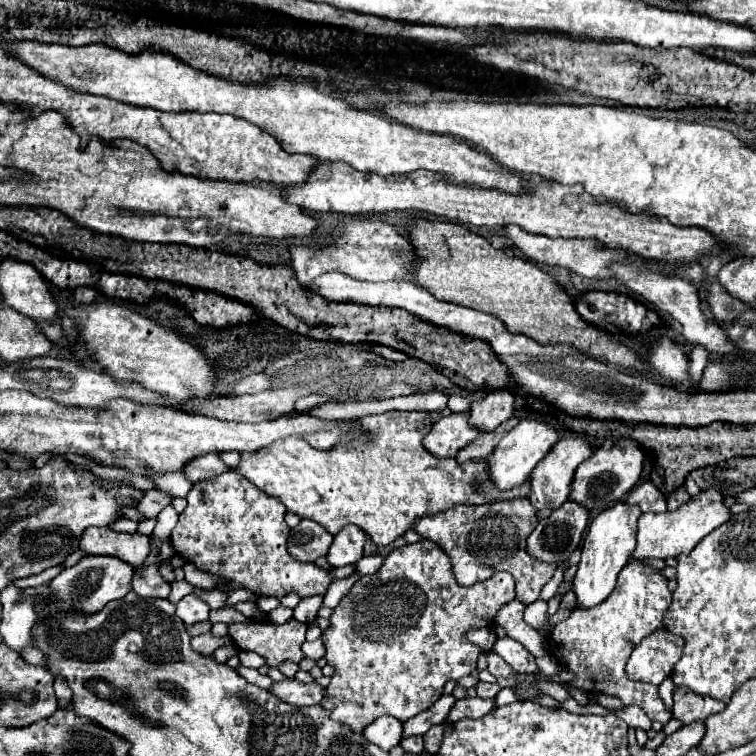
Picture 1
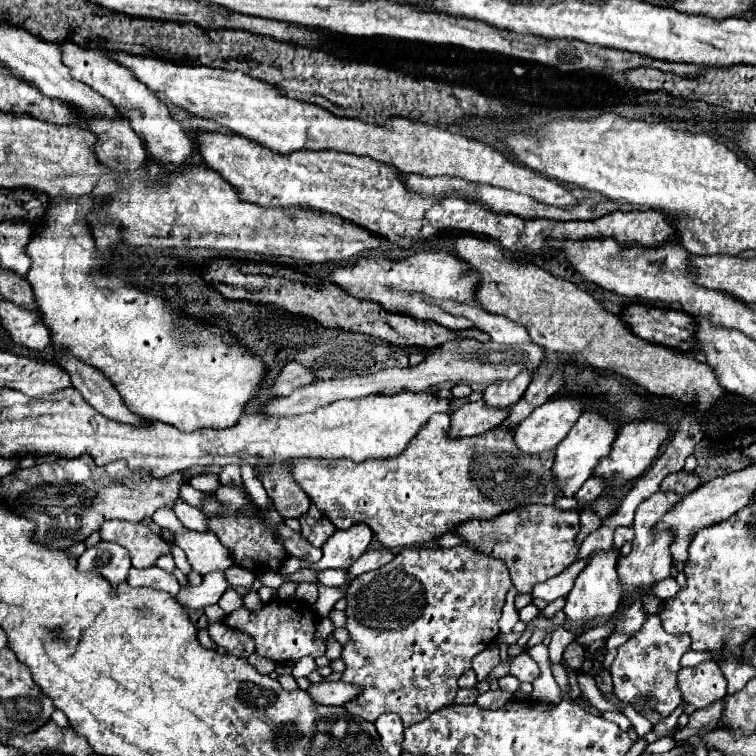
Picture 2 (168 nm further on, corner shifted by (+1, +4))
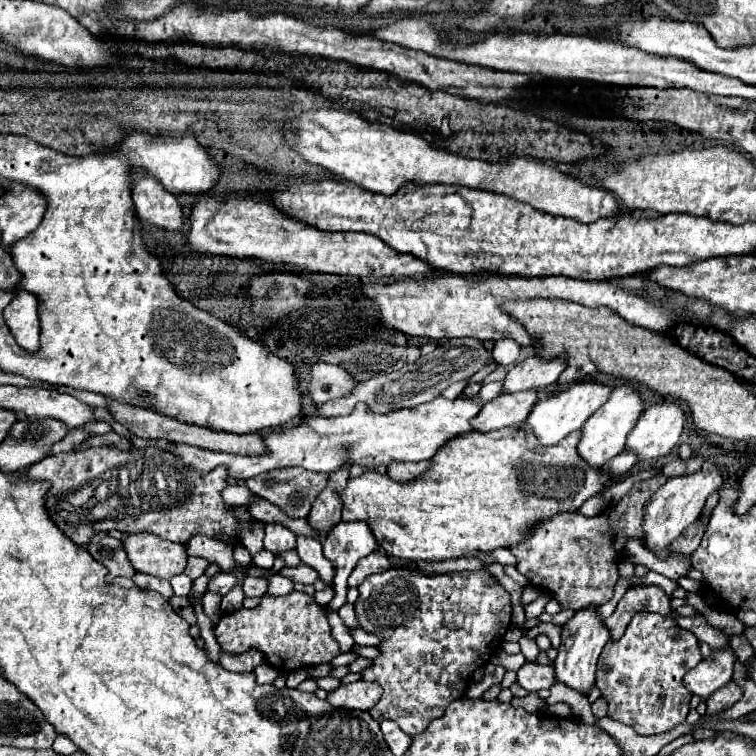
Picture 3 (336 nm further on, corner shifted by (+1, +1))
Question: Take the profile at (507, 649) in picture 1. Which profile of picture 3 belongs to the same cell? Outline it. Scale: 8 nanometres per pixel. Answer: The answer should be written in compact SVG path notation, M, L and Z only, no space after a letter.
M525 662L517 670L517 682L527 690L527 692L537 692L543 688L549 688L555 680L555 670L551 666L543 666L537 662Z

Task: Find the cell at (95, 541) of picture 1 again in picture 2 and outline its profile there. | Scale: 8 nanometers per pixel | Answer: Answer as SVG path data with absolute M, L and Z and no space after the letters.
M105 521L101 527L101 539L113 541L129 549L133 567L147 569L155 565L161 555L171 553L171 545L163 541L157 533L153 533L147 523L131 523L131 521Z

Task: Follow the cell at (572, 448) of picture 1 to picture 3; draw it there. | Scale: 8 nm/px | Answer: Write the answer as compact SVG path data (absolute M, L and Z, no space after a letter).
M627 384L613 390L609 400L581 428L581 440L577 444L577 452L581 460L585 460L593 468L599 468L607 464L613 456L623 452L625 438L633 430L633 424L637 422L639 414L641 414L641 398Z

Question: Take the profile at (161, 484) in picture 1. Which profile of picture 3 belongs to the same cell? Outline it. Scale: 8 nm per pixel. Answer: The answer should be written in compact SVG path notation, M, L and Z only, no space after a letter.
M233 484L233 486L223 488L221 496L223 496L225 504L229 504L229 506L247 506L249 500L251 500L251 492L249 492L249 488L239 486L239 484Z

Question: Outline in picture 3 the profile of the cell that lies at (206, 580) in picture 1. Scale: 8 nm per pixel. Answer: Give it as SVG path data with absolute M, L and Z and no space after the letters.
M253 576L245 578L245 584L243 584L245 596L249 596L249 598L253 598L253 596L263 596L265 590L267 590L267 580L265 580L265 578L253 578Z

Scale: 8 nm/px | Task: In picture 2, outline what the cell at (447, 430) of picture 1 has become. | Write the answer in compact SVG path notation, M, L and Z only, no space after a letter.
M485 401L465 403L451 415L451 437L467 437L467 435L481 435L505 421L509 409L489 409Z

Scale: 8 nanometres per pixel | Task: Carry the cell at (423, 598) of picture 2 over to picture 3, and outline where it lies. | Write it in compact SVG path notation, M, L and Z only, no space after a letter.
M389 568L363 580L355 602L355 614L361 628L371 634L377 632L381 640L377 646L381 654L361 672L363 680L383 686L383 700L379 700L369 714L377 722L395 720L409 736L415 736L423 732L431 720L443 716L451 702L465 696L471 674L487 664L491 654L499 650L507 626L511 624L511 596L487 568L433 576L409 568Z

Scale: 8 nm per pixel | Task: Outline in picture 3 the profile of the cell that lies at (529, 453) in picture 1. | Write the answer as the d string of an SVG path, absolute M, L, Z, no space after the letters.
M577 382L573 384L569 390L563 390L539 404L533 406L531 414L527 416L525 424L531 426L533 436L539 440L539 444L543 446L553 446L557 442L561 442L567 434L579 430L583 426L583 422L601 406L605 404L605 400L609 398L611 388L603 386L603 384L595 384L595 382Z

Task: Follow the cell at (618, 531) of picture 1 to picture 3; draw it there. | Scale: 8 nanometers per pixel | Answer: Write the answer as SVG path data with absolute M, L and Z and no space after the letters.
M587 606L587 608L581 608L581 610L575 610L573 618L563 624L563 632L561 632L561 648L559 648L559 654L555 658L555 676L557 680L565 682L567 686L587 694L589 688L593 686L595 682L595 668L597 668L597 658L603 650L603 646L609 642L611 634L609 634L609 628L605 626L603 622L603 616L599 614L597 606Z

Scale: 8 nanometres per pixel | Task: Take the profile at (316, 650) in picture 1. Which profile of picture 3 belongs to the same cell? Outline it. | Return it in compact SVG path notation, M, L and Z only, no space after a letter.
M339 522L323 540L323 554L335 568L335 598L329 602L329 610L337 612L345 602L347 578L357 562L369 556L377 548L377 540L365 522Z

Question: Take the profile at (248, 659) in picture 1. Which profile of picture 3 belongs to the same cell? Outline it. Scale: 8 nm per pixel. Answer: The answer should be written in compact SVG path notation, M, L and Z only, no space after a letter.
M259 664L253 672L257 676L257 684L271 684L279 676L277 668L273 668L271 664Z

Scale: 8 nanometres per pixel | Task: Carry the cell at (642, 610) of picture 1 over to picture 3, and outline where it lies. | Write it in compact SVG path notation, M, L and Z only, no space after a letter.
M703 462L703 468L699 472L695 472L695 474L669 478L657 492L653 492L651 500L645 504L645 516L643 516L643 544L645 544L645 548L649 552L653 552L657 558L667 560L669 554L671 554L669 544L687 526L691 526L699 518L699 514L701 514L701 510L705 506L705 500L721 484L723 484L723 474L711 462Z

